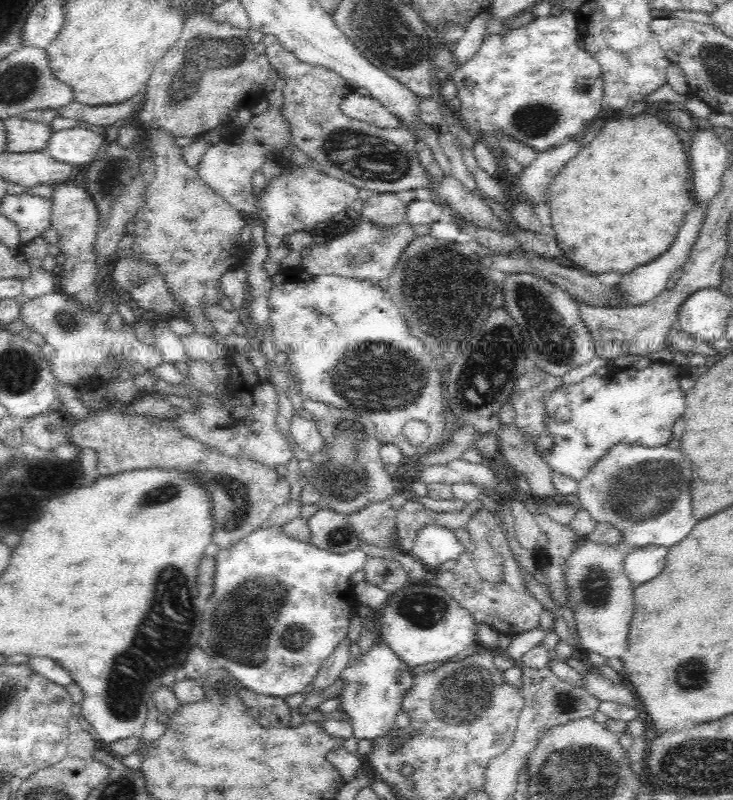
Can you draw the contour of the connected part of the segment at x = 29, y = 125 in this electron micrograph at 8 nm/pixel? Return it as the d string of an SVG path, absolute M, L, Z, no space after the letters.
M14 117L2 120L6 129L7 150L27 153L46 150L54 132L51 123L32 118Z

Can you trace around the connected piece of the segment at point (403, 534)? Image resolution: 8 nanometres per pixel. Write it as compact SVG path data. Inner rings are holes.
M411 498L398 511L396 517L396 543L398 551L410 552L414 546L418 530L426 525L438 525L456 530L465 528L468 521L483 509L480 500L464 503L458 512L434 512L426 509L420 501Z

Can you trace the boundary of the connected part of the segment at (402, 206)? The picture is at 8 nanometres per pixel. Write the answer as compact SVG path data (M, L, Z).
M373 193L363 202L360 213L374 224L394 226L405 220L407 206L398 193Z

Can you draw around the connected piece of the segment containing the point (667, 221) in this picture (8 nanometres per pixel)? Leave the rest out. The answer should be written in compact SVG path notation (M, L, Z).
M648 111L636 118L628 117L625 114L618 119L606 121L600 124L600 132L592 139L590 143L584 145L578 154L570 159L564 165L564 168L552 179L548 188L548 208L552 219L552 227L554 228L556 243L564 253L566 260L573 262L576 268L584 268L590 274L596 276L598 274L608 274L608 272L618 272L618 274L626 274L637 269L639 266L655 261L662 256L674 244L676 235L681 229L684 217L691 211L692 191L690 191L690 183L688 183L689 163L686 160L686 152L682 148L680 138L676 135L675 127L662 121L660 117L651 116Z

